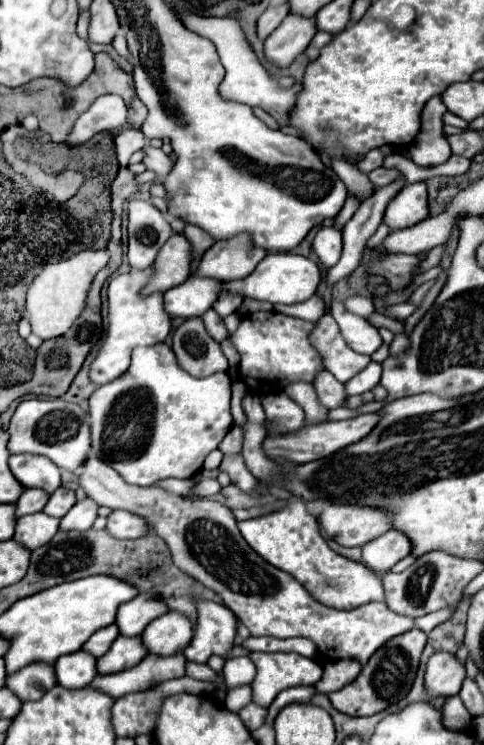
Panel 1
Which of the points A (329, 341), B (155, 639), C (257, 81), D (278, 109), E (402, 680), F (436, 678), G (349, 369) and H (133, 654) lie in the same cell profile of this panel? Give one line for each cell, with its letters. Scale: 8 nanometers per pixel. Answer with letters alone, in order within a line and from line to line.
A G
B
C D
E
F
H

